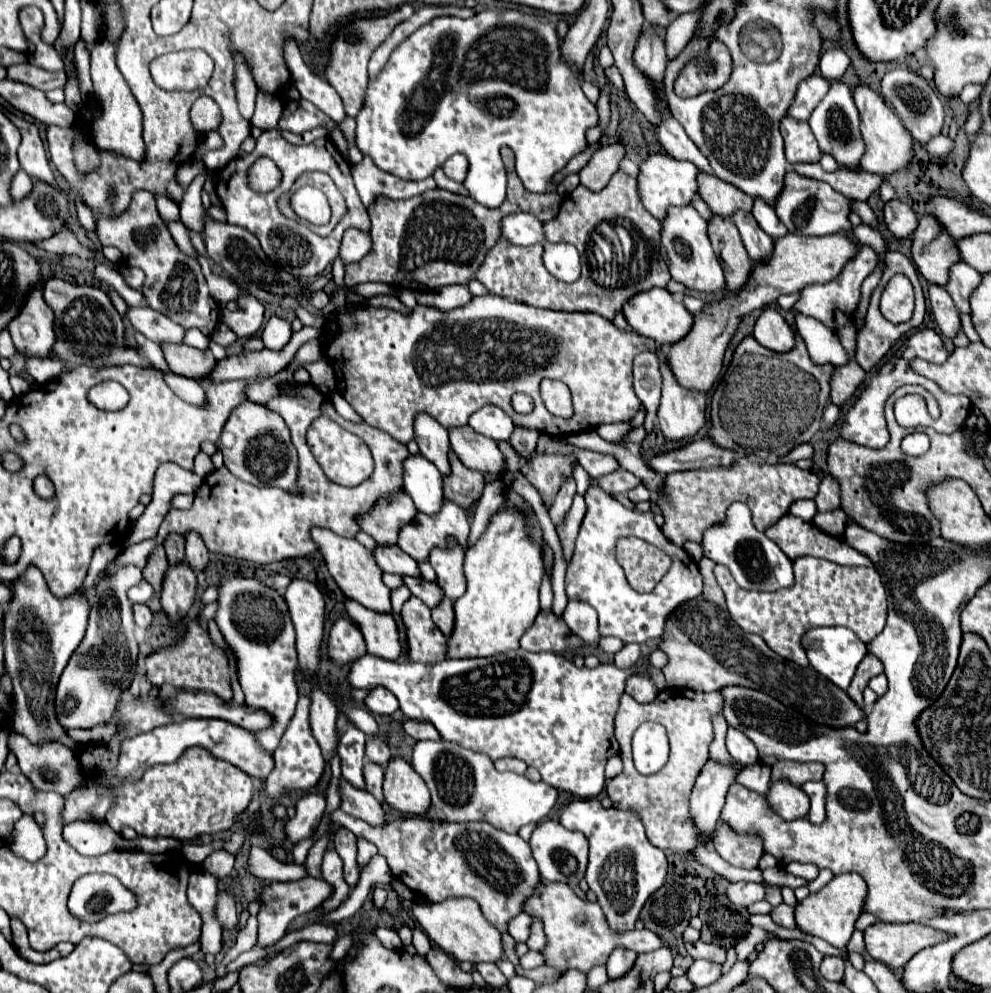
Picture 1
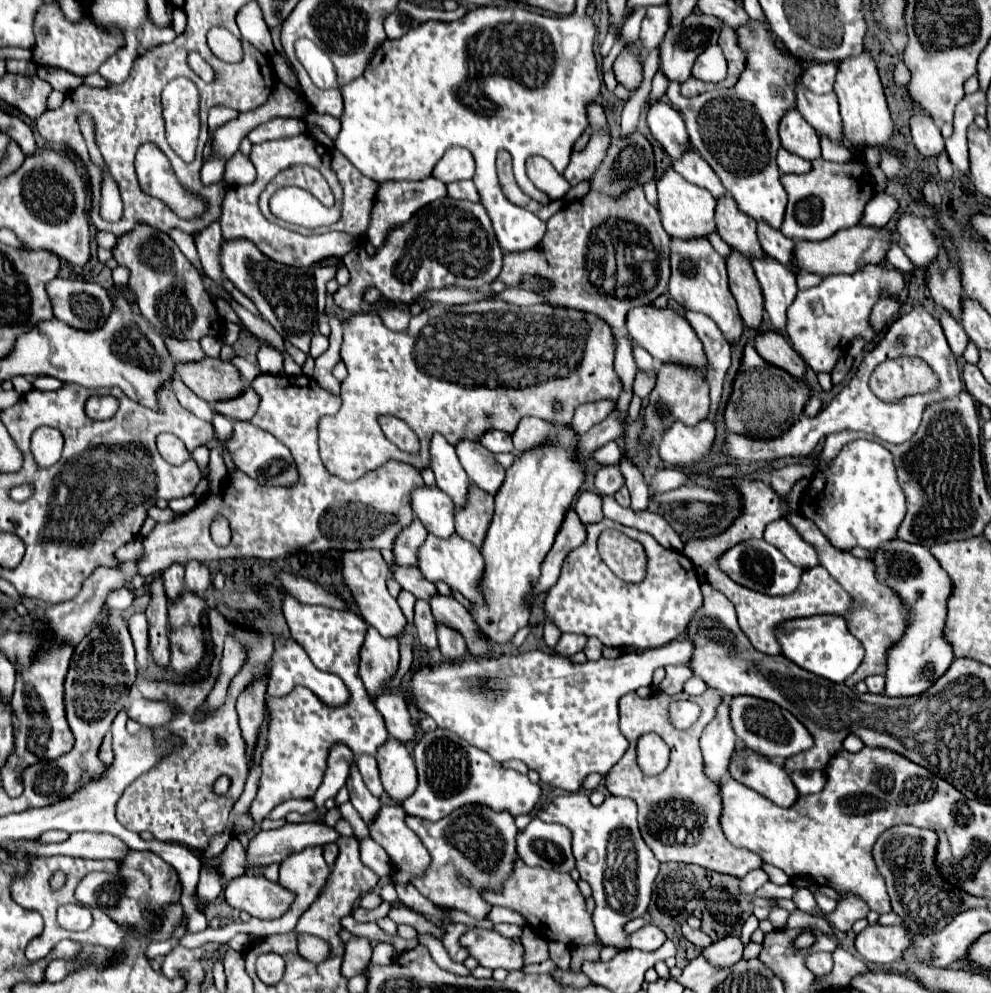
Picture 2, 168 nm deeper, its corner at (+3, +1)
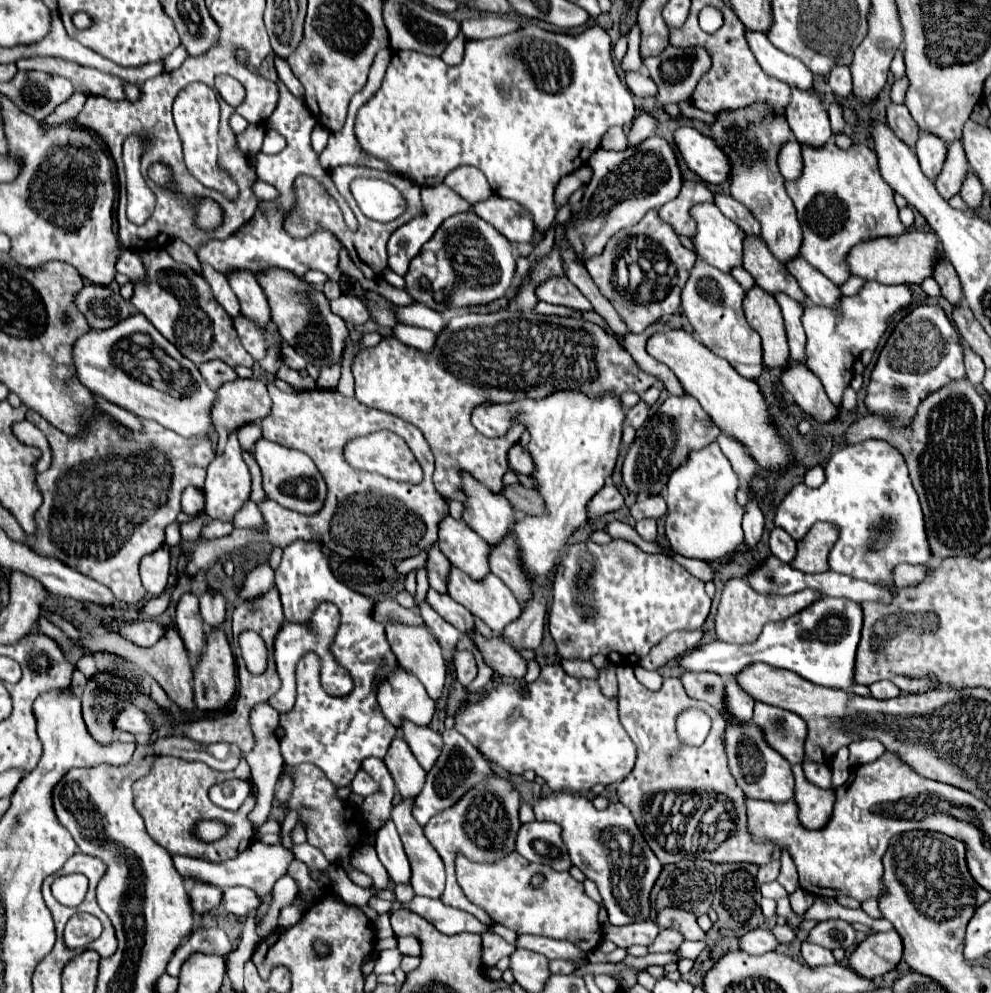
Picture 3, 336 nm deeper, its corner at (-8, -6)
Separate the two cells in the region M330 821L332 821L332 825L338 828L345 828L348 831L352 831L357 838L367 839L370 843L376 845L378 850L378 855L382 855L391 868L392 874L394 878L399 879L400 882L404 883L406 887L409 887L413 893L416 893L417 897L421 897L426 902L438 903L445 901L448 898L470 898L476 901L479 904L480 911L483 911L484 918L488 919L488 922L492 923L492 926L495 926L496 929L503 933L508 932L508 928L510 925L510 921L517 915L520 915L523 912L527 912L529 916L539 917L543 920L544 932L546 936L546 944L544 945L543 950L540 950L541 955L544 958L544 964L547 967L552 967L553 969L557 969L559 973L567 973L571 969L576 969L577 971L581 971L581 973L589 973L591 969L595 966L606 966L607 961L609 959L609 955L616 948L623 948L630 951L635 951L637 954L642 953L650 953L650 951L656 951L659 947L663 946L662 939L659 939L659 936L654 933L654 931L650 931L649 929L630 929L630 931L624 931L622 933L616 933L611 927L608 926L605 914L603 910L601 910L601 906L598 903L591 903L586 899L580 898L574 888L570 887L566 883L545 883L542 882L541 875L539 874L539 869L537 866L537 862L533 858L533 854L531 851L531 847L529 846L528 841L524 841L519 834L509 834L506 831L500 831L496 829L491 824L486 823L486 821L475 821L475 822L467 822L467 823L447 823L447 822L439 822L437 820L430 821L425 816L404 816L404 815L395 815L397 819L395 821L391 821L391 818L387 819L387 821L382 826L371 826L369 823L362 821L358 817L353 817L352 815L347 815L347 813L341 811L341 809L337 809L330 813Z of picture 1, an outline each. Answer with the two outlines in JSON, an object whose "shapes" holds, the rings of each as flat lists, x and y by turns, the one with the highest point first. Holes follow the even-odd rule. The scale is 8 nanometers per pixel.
{"shapes":[[[341,809,330,814,334,827,345,828,376,845,378,855,387,860,394,878,417,897,432,903,448,898,473,899,484,918,501,934,507,933,510,921,524,912,524,903,542,882,528,841,519,834,500,831,486,821,447,823,397,814,395,821,389,818,382,826,371,826]],[[541,882,531,899,524,903,524,912,543,920,546,944,540,950,547,967,567,973,571,969,589,973,595,966,606,966,609,955,616,948,635,951,637,954,650,953,663,946,662,939,649,929,630,929,616,933,608,926,605,914,598,903,580,898,574,888,566,883]]]}

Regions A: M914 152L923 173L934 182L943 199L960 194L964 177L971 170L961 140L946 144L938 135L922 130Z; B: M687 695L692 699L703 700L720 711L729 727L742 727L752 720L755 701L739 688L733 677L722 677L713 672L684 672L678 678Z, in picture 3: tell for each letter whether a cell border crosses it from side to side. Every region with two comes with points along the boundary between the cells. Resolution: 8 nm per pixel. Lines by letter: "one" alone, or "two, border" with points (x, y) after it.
A: two, border (948, 144), (946, 159), (934, 181)
B: two, border (725, 678), (723, 680), (723, 712), (727, 716), (727, 720)

